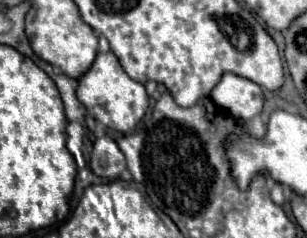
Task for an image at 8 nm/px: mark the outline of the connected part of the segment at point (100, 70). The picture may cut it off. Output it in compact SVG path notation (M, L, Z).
M98 53L96 61L88 69L88 73L78 79L76 93L90 117L94 117L98 123L106 125L108 129L114 129L120 133L130 133L148 109L148 95L146 95L144 85L126 75L126 71L122 69L122 65L114 57L114 53Z

